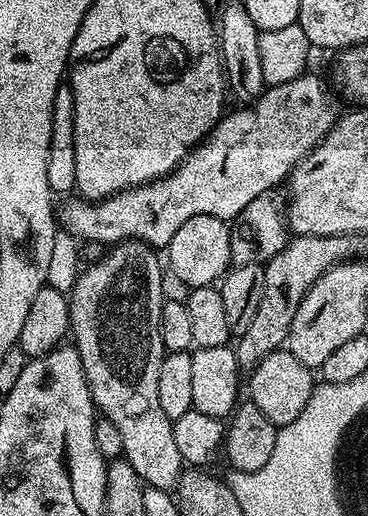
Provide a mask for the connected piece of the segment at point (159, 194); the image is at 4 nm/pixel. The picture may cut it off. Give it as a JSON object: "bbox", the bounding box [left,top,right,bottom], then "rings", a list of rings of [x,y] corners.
{"bbox":[59,71,338,251],"rings":[[[305,71],[289,82],[267,86],[257,101],[236,107],[240,109],[233,113],[225,112],[212,132],[185,157],[173,173],[159,177],[157,181],[147,181],[145,185],[123,189],[121,193],[116,193],[105,201],[68,201],[61,209],[59,206],[59,228],[81,242],[105,241],[105,246],[111,247],[117,241],[144,241],[160,251],[167,247],[170,239],[174,239],[178,227],[182,227],[182,223],[186,223],[186,219],[194,215],[214,215],[218,219],[231,222],[242,211],[246,211],[247,205],[254,203],[254,199],[258,199],[263,193],[272,193],[275,185],[279,181],[281,184],[295,165],[327,133],[332,132],[338,120],[337,98],[330,92],[329,82],[325,78],[324,81],[315,77],[312,71]]]}

